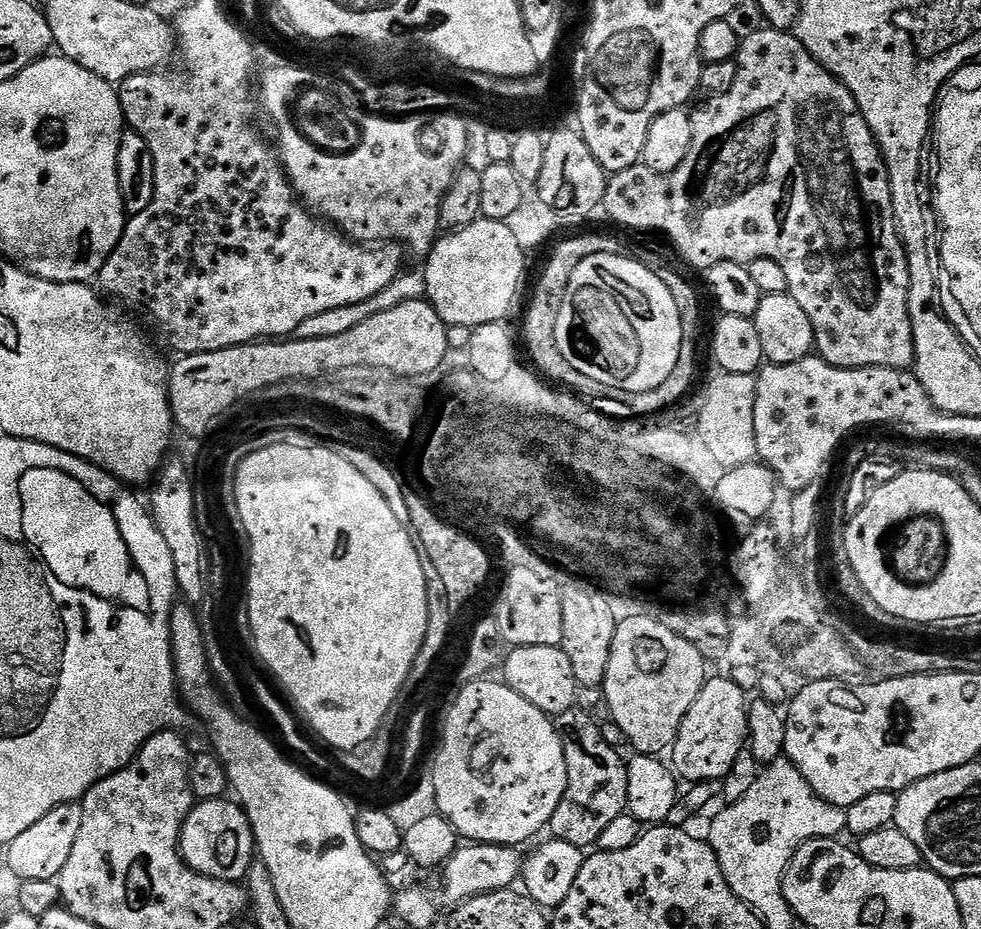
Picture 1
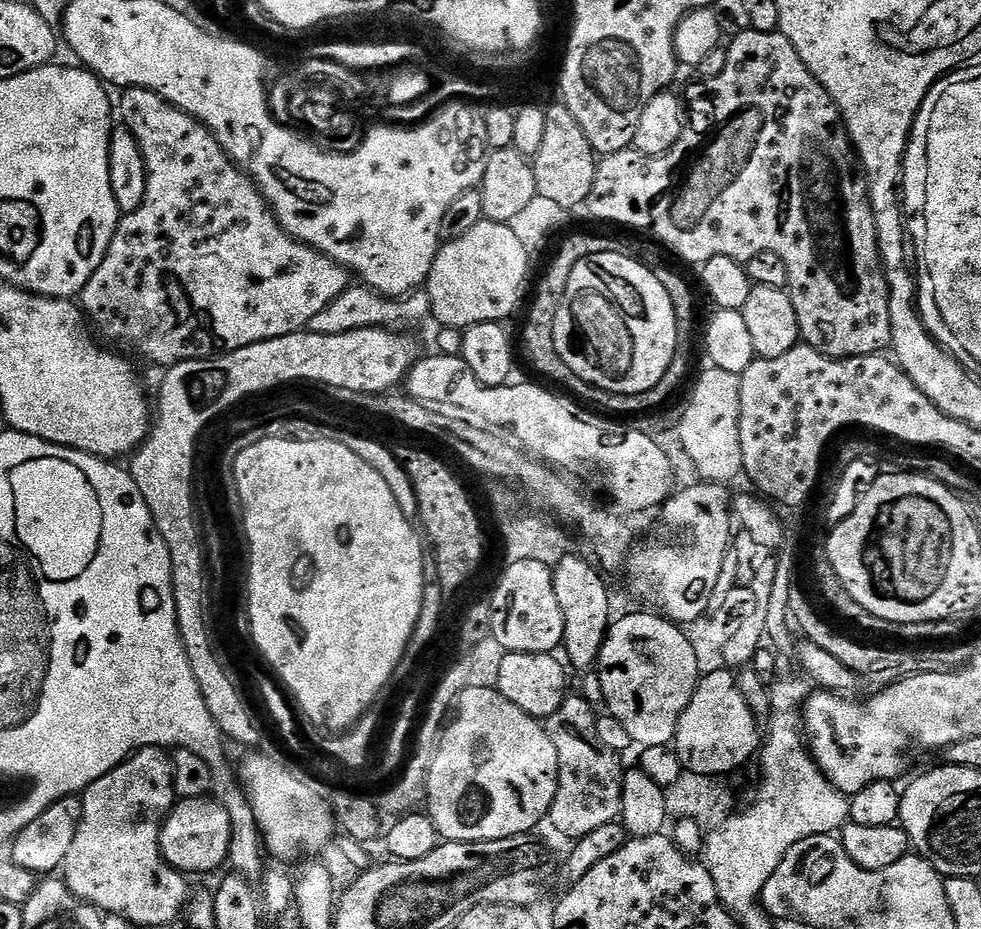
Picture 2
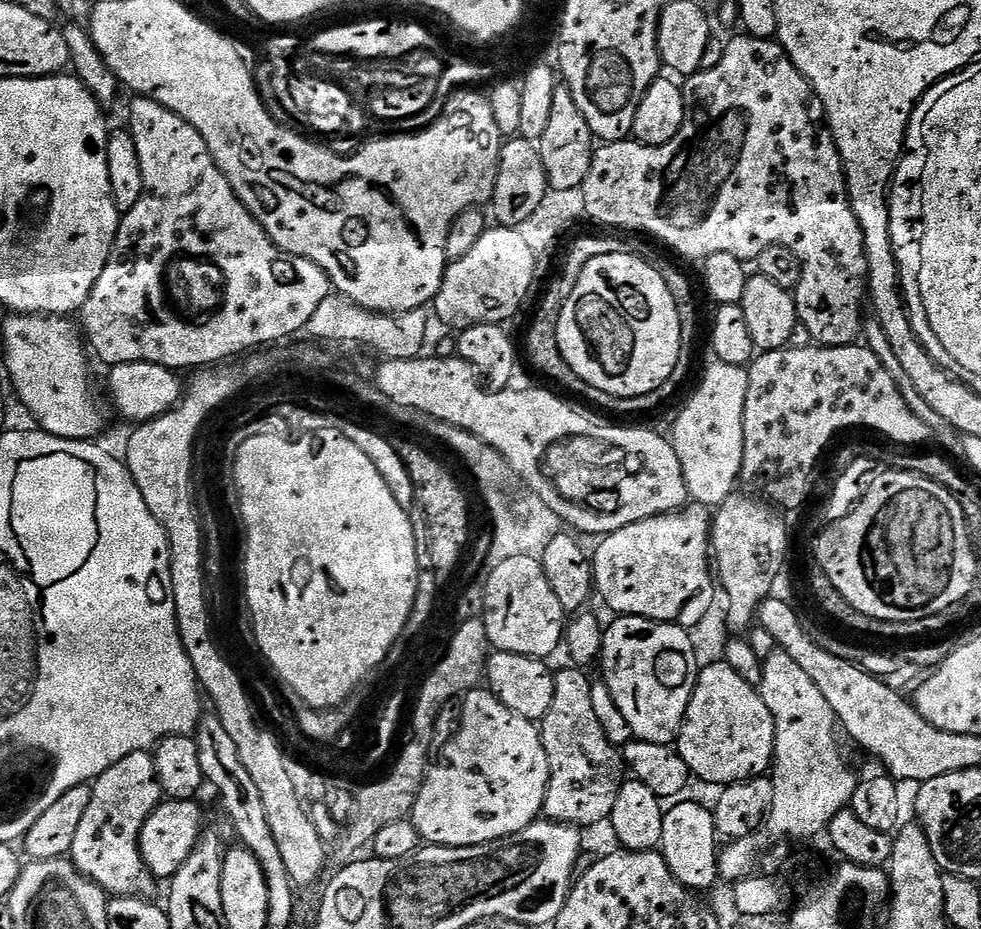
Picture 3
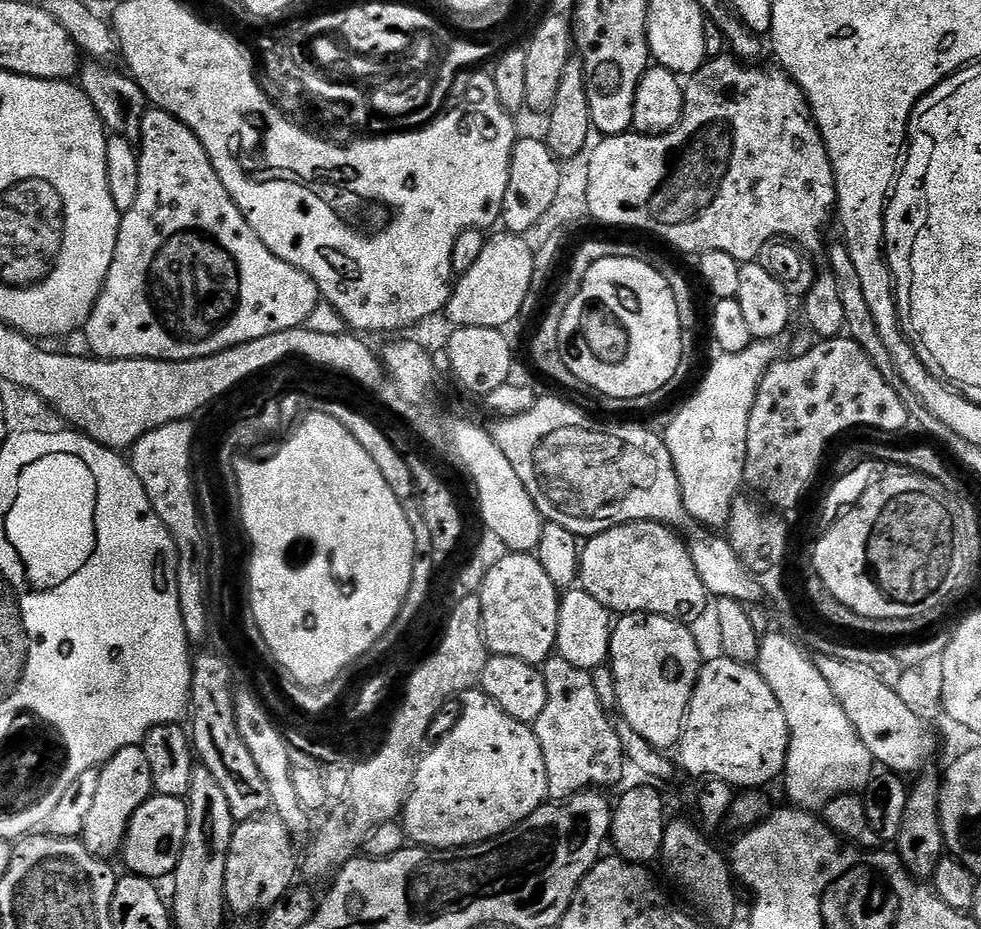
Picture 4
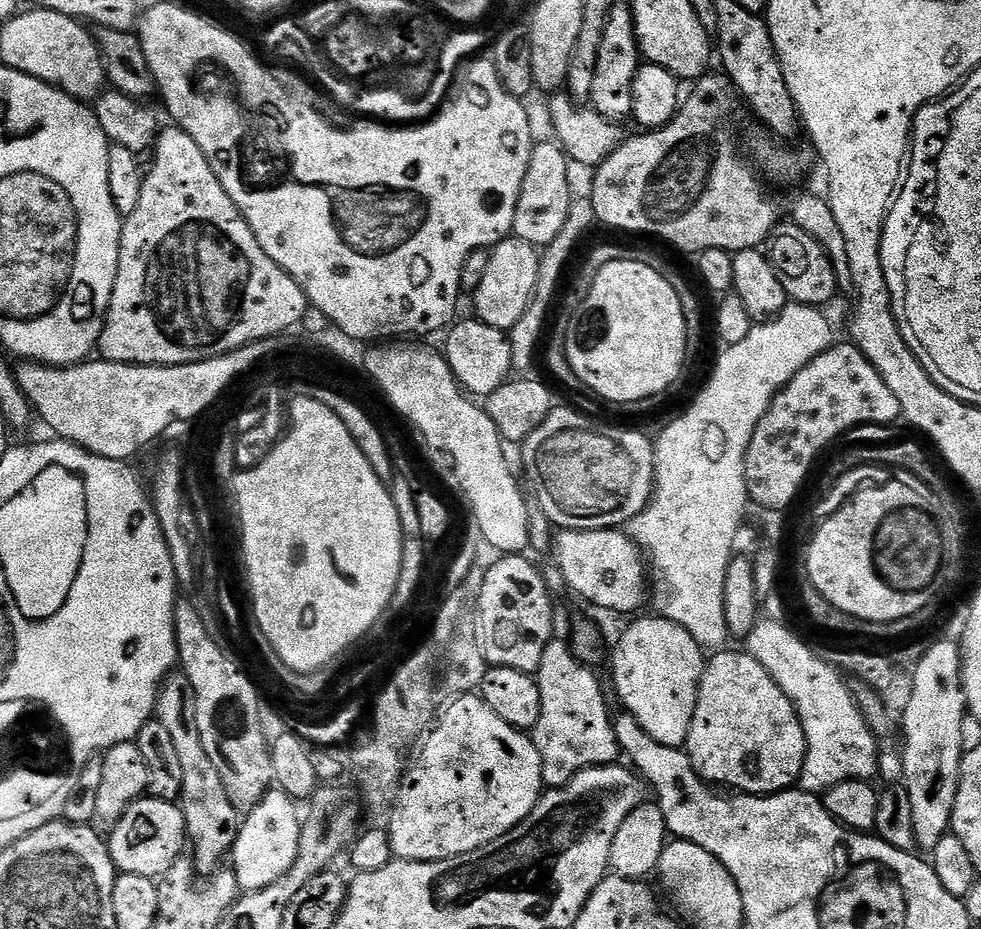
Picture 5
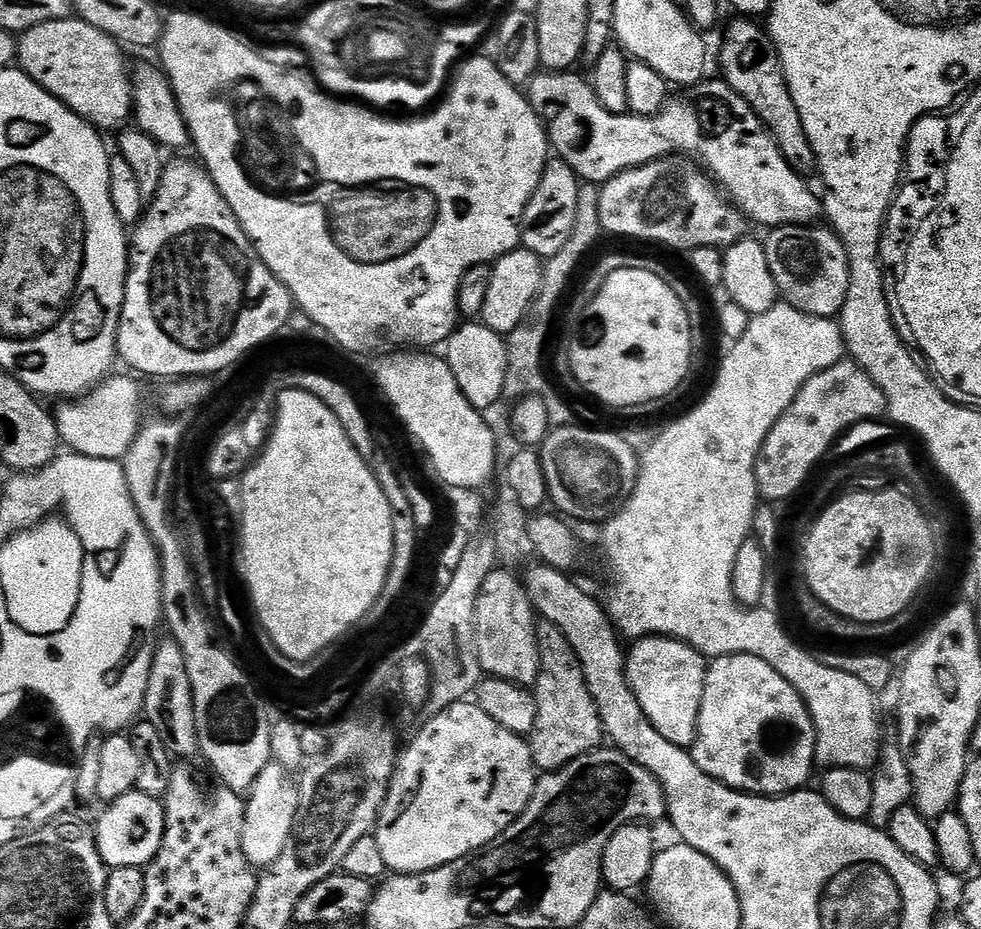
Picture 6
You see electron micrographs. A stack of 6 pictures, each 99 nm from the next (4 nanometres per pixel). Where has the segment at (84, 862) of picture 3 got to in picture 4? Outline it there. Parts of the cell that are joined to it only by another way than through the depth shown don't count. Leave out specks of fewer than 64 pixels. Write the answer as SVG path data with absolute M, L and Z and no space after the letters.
M143 747L120 748L100 768L98 791L94 798L90 815L86 817L86 826L82 837L86 850L101 858L112 858L124 847L124 835L128 833L128 823L154 789L150 778L150 766L146 763Z

